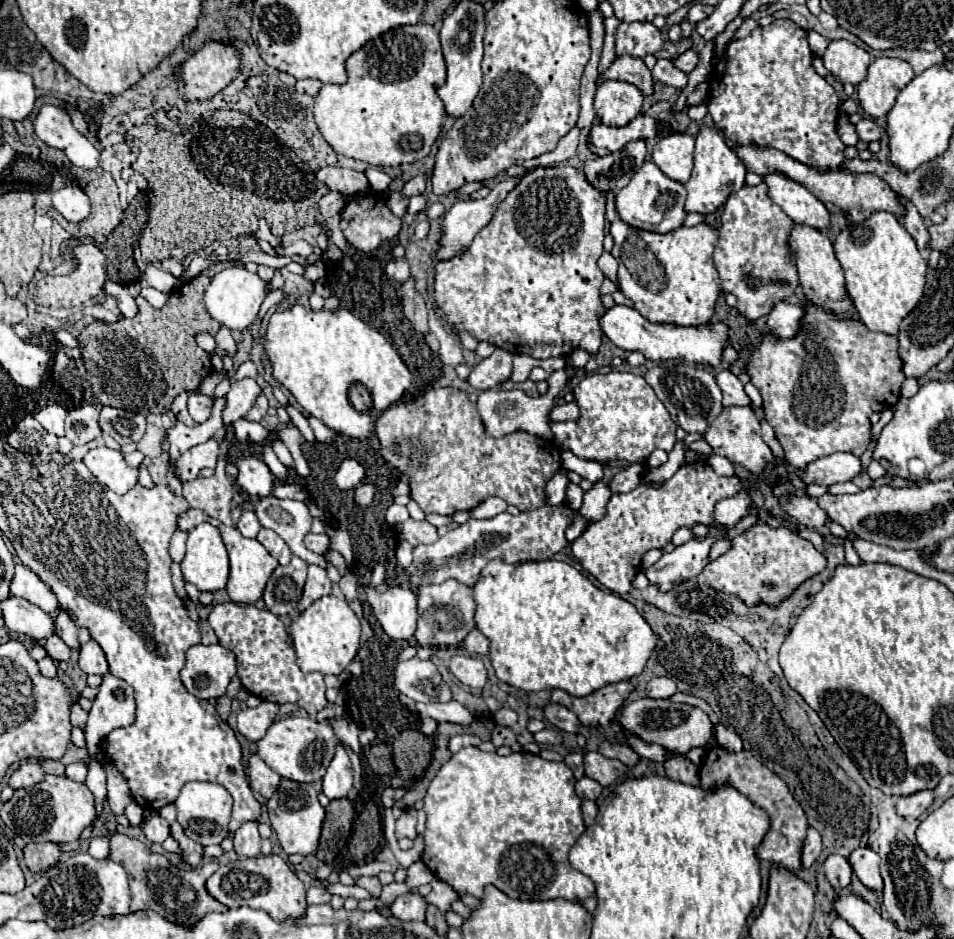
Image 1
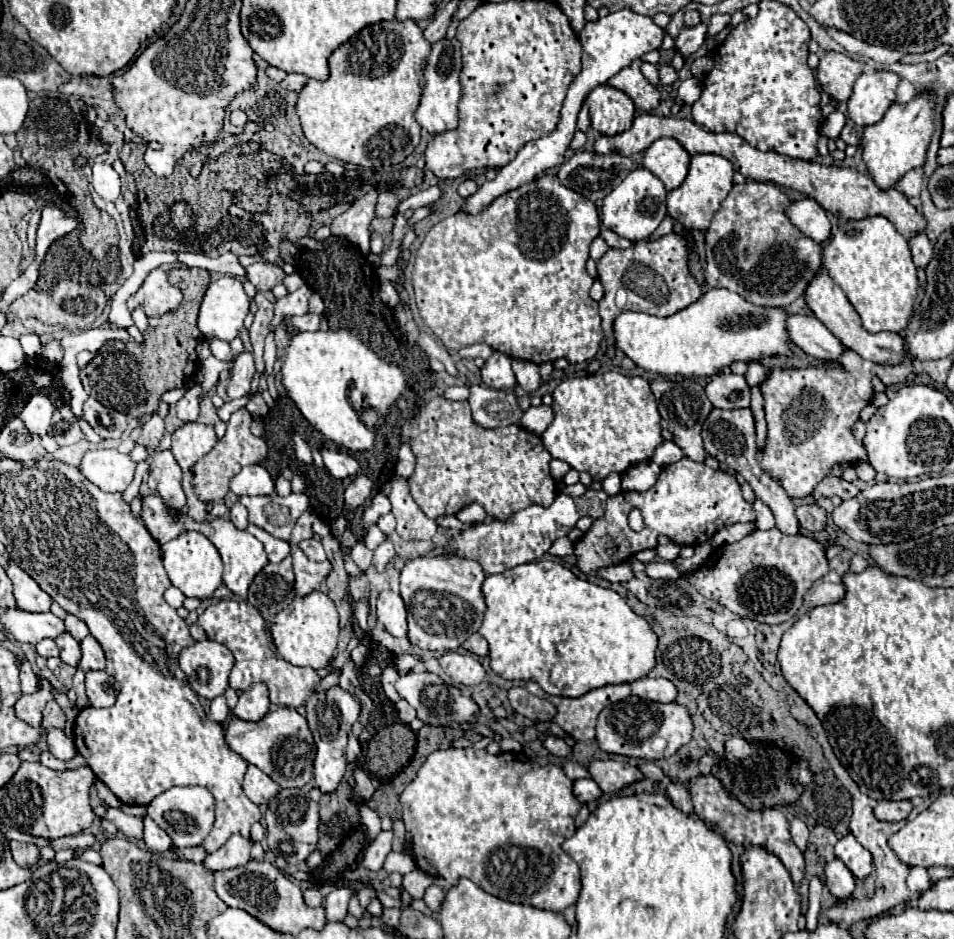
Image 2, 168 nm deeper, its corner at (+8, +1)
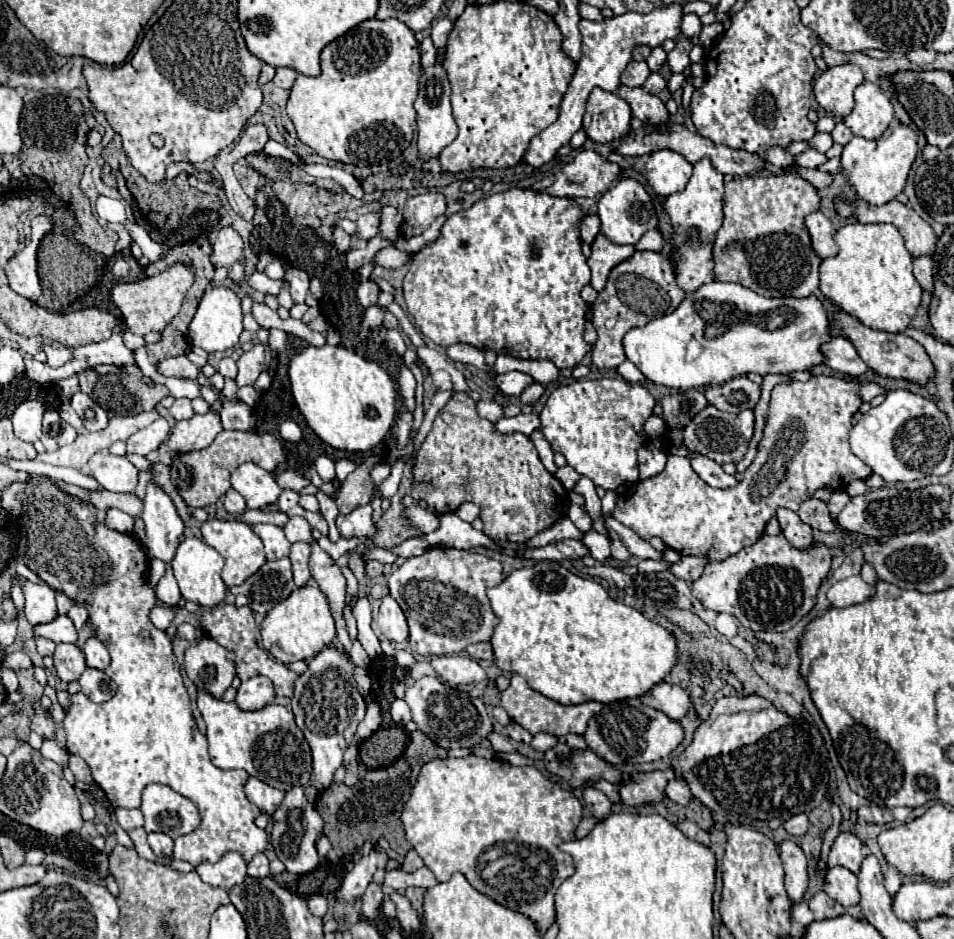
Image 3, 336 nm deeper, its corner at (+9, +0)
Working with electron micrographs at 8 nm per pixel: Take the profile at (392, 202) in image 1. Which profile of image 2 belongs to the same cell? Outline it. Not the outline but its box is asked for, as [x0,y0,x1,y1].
[332,191,376,251]

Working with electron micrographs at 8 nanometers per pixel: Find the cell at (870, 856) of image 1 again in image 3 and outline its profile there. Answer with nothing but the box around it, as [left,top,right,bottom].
[827,832,865,874]

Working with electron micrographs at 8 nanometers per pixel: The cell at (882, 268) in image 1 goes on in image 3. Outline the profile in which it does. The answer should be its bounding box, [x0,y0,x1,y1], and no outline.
[819,224,923,332]

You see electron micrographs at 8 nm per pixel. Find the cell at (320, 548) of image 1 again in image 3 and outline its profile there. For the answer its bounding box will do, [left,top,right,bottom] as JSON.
[309,544,351,654]

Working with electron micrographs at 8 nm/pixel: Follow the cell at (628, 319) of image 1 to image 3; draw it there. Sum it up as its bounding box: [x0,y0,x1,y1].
[623,282,829,390]

